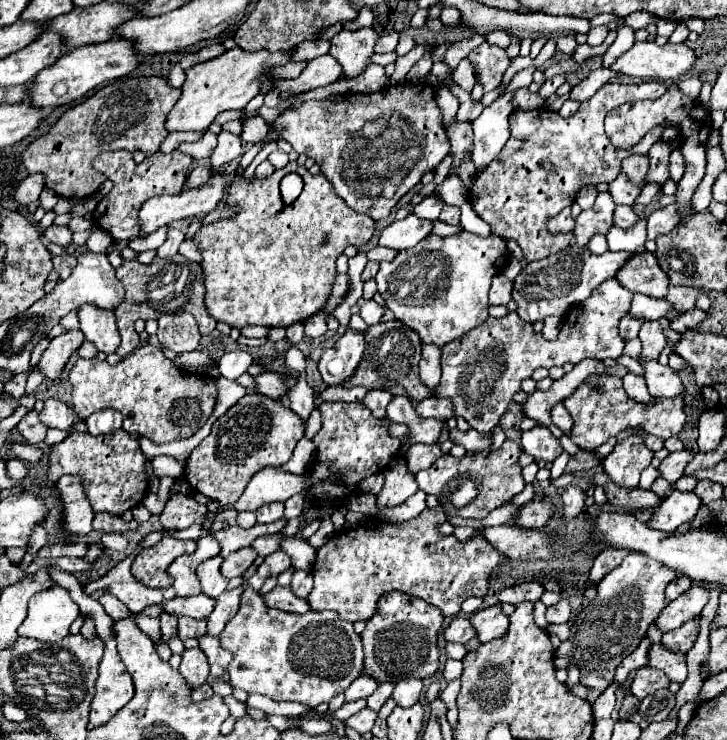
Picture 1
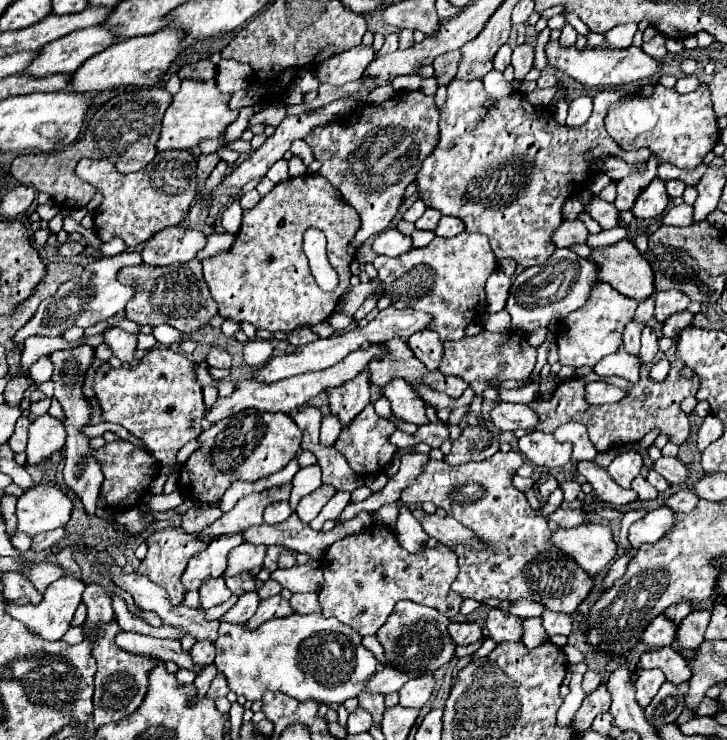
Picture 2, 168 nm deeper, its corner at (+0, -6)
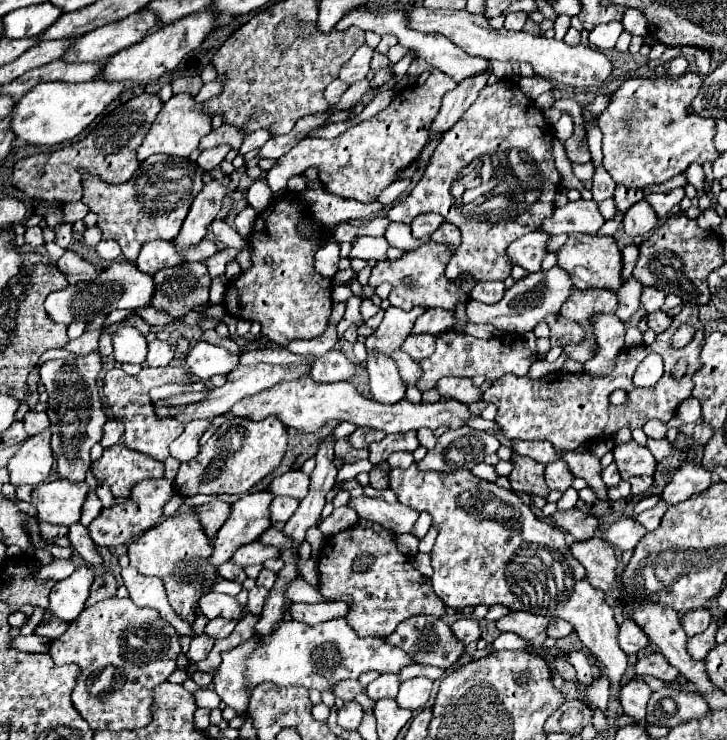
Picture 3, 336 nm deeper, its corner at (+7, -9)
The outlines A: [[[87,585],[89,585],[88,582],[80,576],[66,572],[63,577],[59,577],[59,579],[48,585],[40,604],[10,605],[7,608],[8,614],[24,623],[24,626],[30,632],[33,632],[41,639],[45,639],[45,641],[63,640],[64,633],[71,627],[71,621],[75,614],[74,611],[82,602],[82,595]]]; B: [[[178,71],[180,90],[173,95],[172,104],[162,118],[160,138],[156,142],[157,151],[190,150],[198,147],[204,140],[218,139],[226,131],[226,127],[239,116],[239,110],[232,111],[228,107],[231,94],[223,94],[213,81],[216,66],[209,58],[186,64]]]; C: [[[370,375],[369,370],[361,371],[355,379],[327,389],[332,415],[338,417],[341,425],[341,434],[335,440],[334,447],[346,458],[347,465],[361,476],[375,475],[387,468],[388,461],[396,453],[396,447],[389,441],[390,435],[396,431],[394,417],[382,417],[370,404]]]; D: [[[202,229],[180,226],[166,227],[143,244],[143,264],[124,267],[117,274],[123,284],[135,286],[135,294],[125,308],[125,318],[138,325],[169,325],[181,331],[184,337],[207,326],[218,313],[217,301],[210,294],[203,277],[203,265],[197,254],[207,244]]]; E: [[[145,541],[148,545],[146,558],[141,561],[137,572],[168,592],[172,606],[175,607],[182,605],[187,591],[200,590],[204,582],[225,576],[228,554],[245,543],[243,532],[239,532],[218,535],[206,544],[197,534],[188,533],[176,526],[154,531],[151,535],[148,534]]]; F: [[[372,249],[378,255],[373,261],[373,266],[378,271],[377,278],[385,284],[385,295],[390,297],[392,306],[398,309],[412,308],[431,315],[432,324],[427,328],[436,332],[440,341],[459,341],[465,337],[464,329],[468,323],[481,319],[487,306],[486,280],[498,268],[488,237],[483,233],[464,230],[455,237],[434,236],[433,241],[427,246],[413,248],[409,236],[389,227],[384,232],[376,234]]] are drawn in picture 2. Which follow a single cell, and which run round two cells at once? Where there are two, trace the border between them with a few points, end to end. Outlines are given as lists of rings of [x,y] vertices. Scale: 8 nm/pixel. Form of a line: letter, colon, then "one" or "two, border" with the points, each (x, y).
A: one
B: two, border (181, 80), (185, 78), (203, 81), (212, 80)
C: two, border (369, 404), (354, 418), (341, 430)
D: two, border (196, 258), (191, 258), (186, 262), (176, 262), (162, 266), (143, 264)
E: two, border (208, 544), (188, 561), (180, 575), (180, 581), (186, 592)
F: two, border (412, 248), (397, 256), (378, 256)

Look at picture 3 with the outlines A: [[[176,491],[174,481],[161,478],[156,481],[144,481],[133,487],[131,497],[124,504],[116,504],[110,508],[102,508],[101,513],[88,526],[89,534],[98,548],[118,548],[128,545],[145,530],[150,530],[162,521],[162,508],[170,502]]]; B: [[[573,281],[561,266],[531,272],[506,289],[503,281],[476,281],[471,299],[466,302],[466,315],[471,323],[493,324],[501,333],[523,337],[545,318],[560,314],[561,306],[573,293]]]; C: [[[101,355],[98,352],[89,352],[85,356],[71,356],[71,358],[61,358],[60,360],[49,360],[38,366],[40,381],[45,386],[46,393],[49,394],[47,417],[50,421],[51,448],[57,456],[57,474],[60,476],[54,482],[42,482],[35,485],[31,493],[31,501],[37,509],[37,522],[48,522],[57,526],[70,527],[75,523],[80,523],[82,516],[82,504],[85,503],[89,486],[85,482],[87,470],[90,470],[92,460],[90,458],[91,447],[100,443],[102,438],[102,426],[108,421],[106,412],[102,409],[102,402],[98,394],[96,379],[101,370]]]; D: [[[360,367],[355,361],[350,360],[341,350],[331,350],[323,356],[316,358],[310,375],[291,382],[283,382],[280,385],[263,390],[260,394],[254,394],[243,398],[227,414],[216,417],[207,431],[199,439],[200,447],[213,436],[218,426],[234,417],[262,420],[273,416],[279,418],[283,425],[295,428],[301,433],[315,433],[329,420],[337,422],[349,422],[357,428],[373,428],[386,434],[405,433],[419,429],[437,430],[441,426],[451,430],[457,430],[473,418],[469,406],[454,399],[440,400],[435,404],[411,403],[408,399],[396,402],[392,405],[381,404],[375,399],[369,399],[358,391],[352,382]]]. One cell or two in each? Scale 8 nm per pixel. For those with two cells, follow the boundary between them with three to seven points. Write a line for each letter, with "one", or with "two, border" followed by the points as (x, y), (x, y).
A: one
B: two, border (506, 289), (495, 303), (485, 303), (477, 299), (471, 299)
C: two, border (60, 478), (71, 481), (74, 484), (84, 481)
D: two, border (310, 375), (317, 382), (351, 381)

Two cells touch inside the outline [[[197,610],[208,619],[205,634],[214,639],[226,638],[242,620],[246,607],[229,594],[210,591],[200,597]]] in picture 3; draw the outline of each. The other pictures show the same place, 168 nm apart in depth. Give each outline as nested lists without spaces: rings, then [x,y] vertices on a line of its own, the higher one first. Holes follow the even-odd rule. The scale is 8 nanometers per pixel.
[[[210,591],[200,597],[197,610],[208,620],[218,618],[218,616],[242,620],[246,607],[237,602],[234,596]]]
[[[218,616],[207,621],[205,626],[205,634],[211,636],[214,639],[226,638],[237,626],[238,619],[234,618],[223,618]]]

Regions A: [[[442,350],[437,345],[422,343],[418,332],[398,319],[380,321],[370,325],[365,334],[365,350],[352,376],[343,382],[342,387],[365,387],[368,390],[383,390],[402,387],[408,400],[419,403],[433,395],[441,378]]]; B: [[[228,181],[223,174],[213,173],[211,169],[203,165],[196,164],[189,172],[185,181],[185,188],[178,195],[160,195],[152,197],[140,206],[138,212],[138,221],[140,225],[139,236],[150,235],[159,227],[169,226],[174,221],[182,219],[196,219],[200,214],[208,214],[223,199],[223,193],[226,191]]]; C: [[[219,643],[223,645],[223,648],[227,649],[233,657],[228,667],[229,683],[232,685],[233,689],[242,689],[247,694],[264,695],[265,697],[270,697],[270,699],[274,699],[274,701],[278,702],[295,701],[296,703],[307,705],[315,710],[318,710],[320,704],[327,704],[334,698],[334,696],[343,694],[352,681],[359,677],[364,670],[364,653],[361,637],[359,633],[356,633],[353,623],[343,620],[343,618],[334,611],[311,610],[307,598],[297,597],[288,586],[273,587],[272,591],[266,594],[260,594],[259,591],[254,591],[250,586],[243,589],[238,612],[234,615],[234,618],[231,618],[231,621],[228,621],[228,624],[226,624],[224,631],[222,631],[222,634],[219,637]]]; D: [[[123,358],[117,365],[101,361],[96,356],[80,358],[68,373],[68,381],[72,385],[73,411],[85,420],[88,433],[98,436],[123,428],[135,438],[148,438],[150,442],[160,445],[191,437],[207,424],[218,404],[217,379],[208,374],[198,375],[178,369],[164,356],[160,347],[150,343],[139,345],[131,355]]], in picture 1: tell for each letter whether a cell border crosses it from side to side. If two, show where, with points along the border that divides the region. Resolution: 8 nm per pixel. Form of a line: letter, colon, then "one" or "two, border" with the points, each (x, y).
A: two, border (423, 344), (418, 361), (418, 375), (420, 381), (432, 393)
B: two, border (214, 174), (200, 186), (193, 188), (185, 187)
C: two, border (263, 594), (263, 600), (269, 607), (292, 613), (303, 613), (311, 610)
D: two, border (84, 419), (93, 412), (111, 407), (115, 408), (123, 416), (122, 427)

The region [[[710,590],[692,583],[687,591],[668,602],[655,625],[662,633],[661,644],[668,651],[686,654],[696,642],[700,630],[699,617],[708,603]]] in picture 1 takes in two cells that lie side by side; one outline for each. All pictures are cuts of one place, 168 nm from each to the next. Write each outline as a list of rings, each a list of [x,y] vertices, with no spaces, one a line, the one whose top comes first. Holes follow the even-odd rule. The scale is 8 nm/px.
[[[692,583],[687,591],[668,602],[668,605],[662,609],[658,618],[655,619],[655,625],[663,633],[679,629],[686,621],[693,618],[699,618],[702,609],[708,603],[710,590],[703,587],[702,584]]]
[[[699,618],[690,619],[690,621],[686,621],[684,625],[680,626],[679,629],[663,633],[661,644],[668,651],[686,654],[695,644],[699,630]]]

